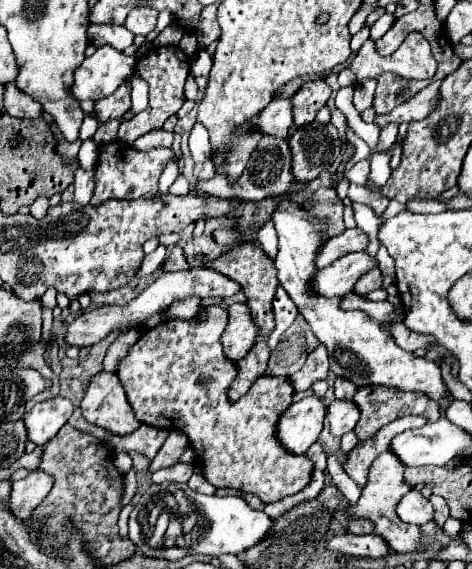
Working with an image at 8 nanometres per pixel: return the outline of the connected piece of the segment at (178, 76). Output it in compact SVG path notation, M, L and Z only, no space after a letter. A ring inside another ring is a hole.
M154 46L154 48L148 50L146 58L142 58L136 64L136 70L150 86L150 104L148 104L148 108L144 112L140 112L134 118L120 124L118 138L122 142L126 142L126 144L132 144L138 136L146 134L148 130L162 128L166 118L174 116L180 110L180 106L186 100L186 96L184 96L184 80L190 74L190 58L178 46Z

